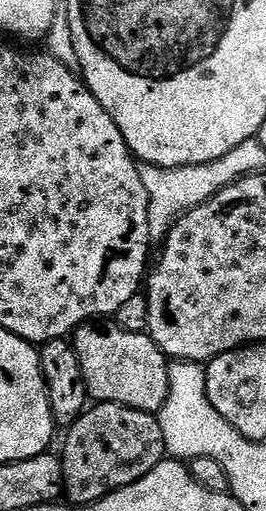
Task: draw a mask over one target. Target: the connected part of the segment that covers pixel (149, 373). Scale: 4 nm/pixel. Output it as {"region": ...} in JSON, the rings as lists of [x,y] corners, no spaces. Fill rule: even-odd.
{"region":[[[92,320],[76,328],[73,345],[77,360],[81,360],[81,372],[85,376],[88,395],[95,402],[112,402],[150,414],[155,414],[165,404],[169,396],[169,359],[151,339],[150,334],[125,332],[125,328],[121,328],[113,320]]]}

